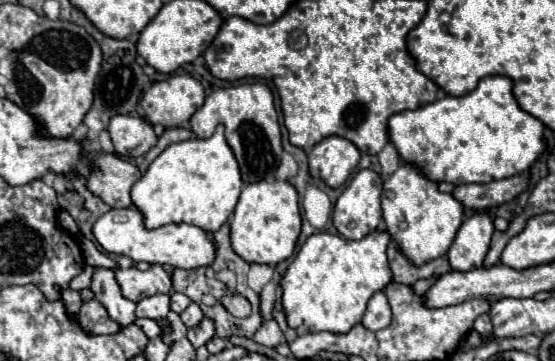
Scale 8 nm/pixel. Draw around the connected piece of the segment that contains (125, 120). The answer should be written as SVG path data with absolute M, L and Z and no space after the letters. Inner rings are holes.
M115 115L109 121L107 129L111 133L115 151L123 157L145 155L157 143L157 135L153 127L143 117Z

